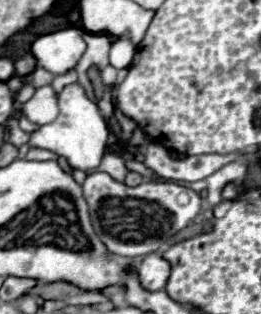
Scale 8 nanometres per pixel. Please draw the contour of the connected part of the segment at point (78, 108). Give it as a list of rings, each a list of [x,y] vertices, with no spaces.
[[[79,83],[67,85],[57,95],[57,99],[59,99],[57,119],[53,123],[41,125],[35,133],[31,133],[27,147],[39,147],[39,149],[47,149],[57,155],[63,155],[73,169],[81,169],[81,171],[97,169],[99,161],[103,159],[103,153],[107,147],[107,135],[109,135],[105,119],[99,113],[97,103],[87,99],[87,95],[83,93],[83,87]]]

